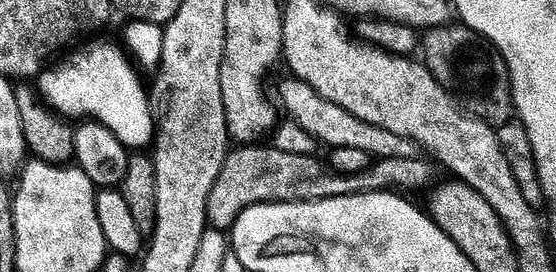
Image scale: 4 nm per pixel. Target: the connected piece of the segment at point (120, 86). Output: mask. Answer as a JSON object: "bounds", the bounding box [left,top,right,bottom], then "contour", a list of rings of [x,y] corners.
{"bounds":[36,44,156,150],"contour":[[[98,44],[89,51],[84,50],[78,53],[68,64],[57,71],[50,70],[50,68],[45,69],[39,75],[36,86],[43,101],[55,113],[70,120],[74,119],[73,117],[76,115],[82,116],[80,118],[86,117],[98,121],[108,127],[128,150],[144,150],[153,143],[156,118],[155,115],[152,116],[150,110],[152,102],[146,86],[144,88],[138,76],[139,71],[121,47],[118,49],[112,44]]]}

